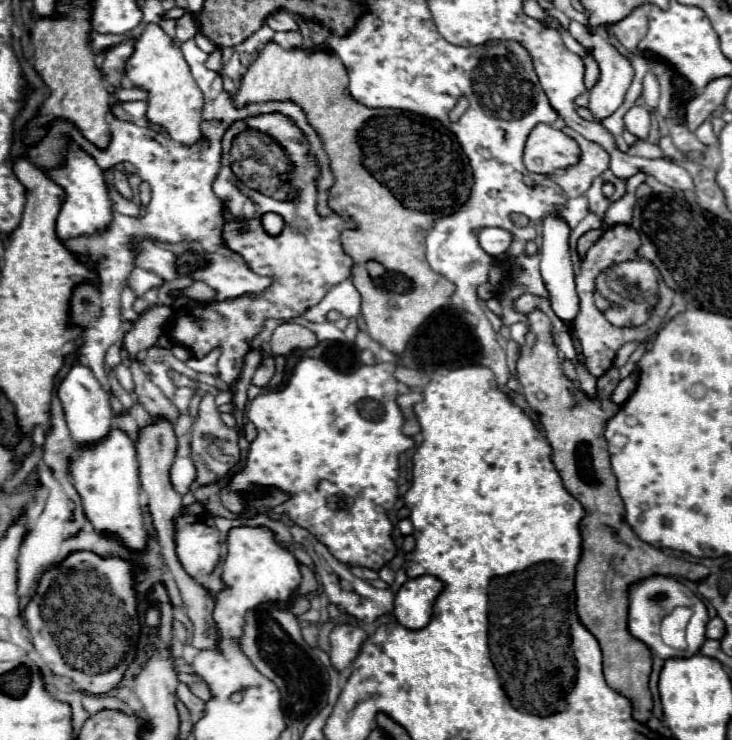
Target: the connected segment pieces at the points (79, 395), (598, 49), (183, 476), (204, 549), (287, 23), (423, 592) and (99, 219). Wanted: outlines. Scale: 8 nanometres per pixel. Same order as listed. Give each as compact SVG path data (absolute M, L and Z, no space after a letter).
M81 363L73 365L69 375L59 385L59 399L63 403L67 425L75 441L75 447L97 445L97 441L103 441L109 435L109 429L113 427L113 409L109 403L109 393L101 387L101 383L95 379L89 367Z
M571 21L569 27L567 27L567 31L583 47L587 47L587 49L593 51L593 59L597 59L597 65L601 69L601 77L599 77L597 85L591 89L591 93L589 93L589 105L587 105L587 109L593 115L593 119L601 123L603 119L607 119L609 115L613 115L621 107L623 97L625 97L625 93L627 93L627 89L631 85L631 79L633 79L633 67L631 67L631 63L621 53L617 53L617 49L607 41L605 35L591 35L587 31L587 27L581 25L581 23L577 23L577 21Z
M175 457L173 465L171 465L171 471L169 471L169 477L171 477L173 489L177 493L185 495L189 491L191 483L195 481L195 465L187 457Z
M187 515L175 519L175 529L179 561L193 579L201 581L201 577L205 573L209 575L221 559L219 531L201 521L191 523Z
M277 11L273 15L267 17L267 25L273 29L273 31L299 31L299 25L295 23L293 15L285 13L285 11Z
M431 575L409 579L395 595L395 617L407 629L423 629L431 619L435 597L443 583Z
M71 143L65 167L53 169L47 173L67 193L59 219L57 219L57 233L61 239L71 239L71 237L77 237L83 233L95 233L95 231L101 231L103 227L107 227L107 223L111 221L111 199L109 199L107 187L105 187L103 173L97 167L97 163L93 161L93 157L89 157L75 143Z

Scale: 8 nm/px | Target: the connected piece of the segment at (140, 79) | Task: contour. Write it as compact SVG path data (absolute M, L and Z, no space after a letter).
M157 25L145 27L143 35L137 39L135 53L127 61L125 75L135 87L141 87L149 93L147 99L149 123L163 127L173 141L183 145L195 145L201 139L203 93L197 87L181 49L161 27Z

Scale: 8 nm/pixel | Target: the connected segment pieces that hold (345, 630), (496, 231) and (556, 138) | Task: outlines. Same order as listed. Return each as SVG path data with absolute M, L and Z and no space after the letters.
M349 623L335 625L333 631L329 633L329 645L331 645L329 657L333 667L337 671L345 669L357 657L361 643L365 639L367 639L367 633L359 625L349 625Z
M489 227L479 233L479 243L491 257L497 257L509 249L509 245L513 243L513 235L501 227Z
M539 123L527 137L523 163L533 173L553 173L557 169L575 165L579 159L577 143L563 131Z

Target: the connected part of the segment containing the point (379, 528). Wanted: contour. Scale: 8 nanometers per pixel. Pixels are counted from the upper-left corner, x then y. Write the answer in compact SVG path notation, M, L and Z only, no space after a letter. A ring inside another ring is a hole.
M299 357L299 361L295 363L295 369L287 381L287 385L283 387L283 391L277 391L277 393L263 393L259 397L255 397L249 405L247 405L247 419L255 425L257 429L257 437L255 441L251 443L251 449L249 449L249 455L247 455L247 461L245 465L235 471L227 485L223 487L221 491L221 503L235 515L243 513L247 509L247 501L243 499L245 495L249 493L259 493L261 487L271 487L271 489L281 489L285 493L289 493L289 499L275 507L273 513L277 515L287 515L295 525L307 529L311 535L317 537L317 541L321 541L329 553L333 553L333 557L337 557L337 561L341 563L349 563L349 565L359 565L359 567L369 567L369 569L381 569L385 563L389 563L395 555L395 543L391 539L391 531L393 531L393 525L387 517L387 513L391 511L391 507L395 505L397 501L397 475L399 475L399 455L407 449L413 447L413 439L411 437L405 437L401 427L403 427L403 415L401 415L401 409L397 407L397 379L393 377L393 371L395 371L395 365L393 363L375 364L375 365L364 365L358 369L350 372L339 373L337 369L327 362L323 361L322 358L313 357ZM329 481L333 485L337 485L337 495L333 497L335 499L335 507L329 507Z

